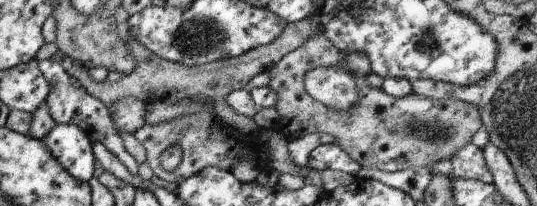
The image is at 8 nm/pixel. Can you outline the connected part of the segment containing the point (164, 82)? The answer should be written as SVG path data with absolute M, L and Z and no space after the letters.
M309 16L298 22L289 22L284 27L282 35L278 35L268 45L250 49L250 51L246 51L246 53L242 53L238 57L228 57L213 63L192 65L191 67L187 67L182 63L161 59L158 55L140 45L138 41L134 41L132 37L129 37L127 47L136 59L136 67L134 67L132 73L114 83L111 83L108 79L100 83L92 81L88 73L89 68L71 57L63 56L61 65L68 75L79 81L89 95L92 95L92 97L105 105L120 101L124 97L138 97L138 99L142 99L146 103L164 102L174 104L183 98L204 95L205 97L214 97L216 101L219 98L225 99L231 92L246 88L250 79L254 79L256 75L272 69L284 55L296 50L304 41L308 41L312 35L323 33L323 31L324 27L322 27L319 17Z

